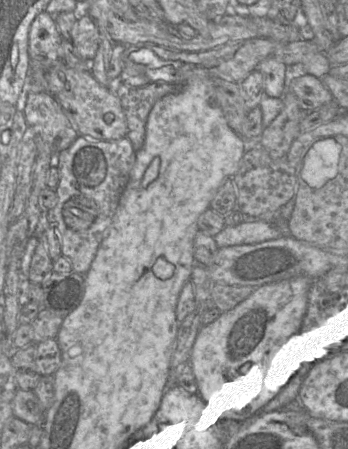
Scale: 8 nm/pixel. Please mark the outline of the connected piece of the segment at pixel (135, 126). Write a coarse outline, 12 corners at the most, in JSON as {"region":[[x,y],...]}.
{"region":[[116,82],[135,151],[145,142],[155,103],[183,86],[150,83],[134,88]]}

